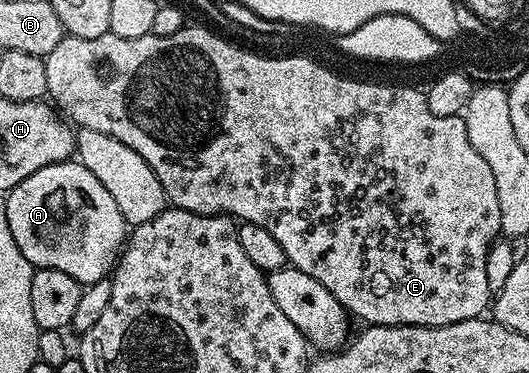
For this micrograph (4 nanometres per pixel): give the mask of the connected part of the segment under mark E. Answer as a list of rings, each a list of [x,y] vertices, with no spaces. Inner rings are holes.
[[[187,25],[181,27],[176,33],[172,33],[172,37],[160,37],[153,33],[131,39],[116,37],[112,34],[100,37],[66,35],[60,41],[60,45],[56,45],[56,49],[52,49],[52,53],[48,53],[44,57],[47,69],[46,95],[49,102],[71,124],[77,125],[79,128],[96,129],[96,133],[108,133],[112,137],[116,137],[116,141],[124,141],[124,145],[128,145],[128,149],[136,149],[136,153],[140,153],[140,157],[144,157],[144,161],[148,161],[148,165],[152,165],[156,177],[160,177],[160,185],[164,185],[164,193],[173,206],[201,215],[225,213],[242,223],[260,225],[260,229],[268,229],[268,233],[272,233],[272,237],[276,237],[280,249],[284,249],[287,264],[300,269],[300,273],[308,273],[308,277],[316,277],[316,281],[320,281],[320,285],[324,285],[324,289],[328,289],[328,293],[332,293],[332,297],[336,297],[336,301],[340,301],[340,305],[344,305],[344,309],[349,311],[355,320],[363,319],[361,321],[363,324],[376,327],[439,327],[440,325],[456,325],[456,321],[468,321],[485,316],[492,303],[485,266],[489,249],[499,238],[502,229],[500,197],[496,197],[496,181],[492,178],[492,169],[488,169],[484,157],[480,157],[480,153],[476,153],[476,149],[472,149],[472,141],[468,141],[465,118],[462,115],[436,117],[436,113],[432,113],[432,109],[428,109],[425,90],[419,89],[417,91],[414,87],[389,87],[386,83],[365,83],[362,79],[345,79],[344,76],[337,75],[336,72],[329,71],[326,67],[321,67],[316,60],[305,59],[302,55],[286,55],[283,59],[269,59],[266,55],[245,51],[244,48],[237,47],[236,44],[229,43],[226,39],[221,39],[216,33],[217,30],[211,29],[209,26],[206,27]]]

